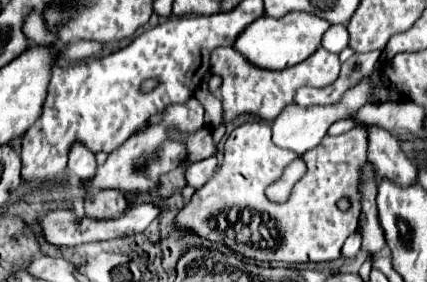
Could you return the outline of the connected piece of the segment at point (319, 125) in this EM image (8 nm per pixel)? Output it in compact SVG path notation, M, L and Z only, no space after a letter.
M377 71L363 79L359 85L355 85L353 89L349 89L343 99L335 105L325 105L325 107L299 107L297 103L289 103L281 113L279 117L273 121L273 141L283 147L283 149L291 149L295 153L305 153L305 151L316 147L321 143L323 137L327 134L329 127L339 121L339 119L347 119L351 113L355 113L361 105L367 103L367 99L371 97L371 91L373 91L373 85L379 81L379 75Z

